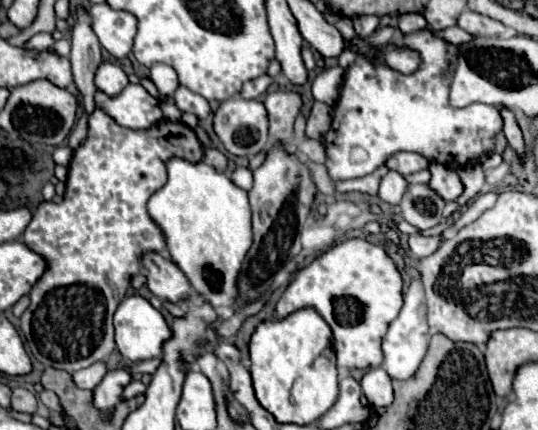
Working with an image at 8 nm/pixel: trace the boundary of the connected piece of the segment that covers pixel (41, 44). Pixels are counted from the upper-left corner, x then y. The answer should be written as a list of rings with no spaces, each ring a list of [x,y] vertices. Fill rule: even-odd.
[[[38,33],[34,35],[34,39],[30,39],[30,43],[26,43],[24,47],[28,49],[36,49],[36,51],[46,51],[54,45],[54,37],[50,33]]]

